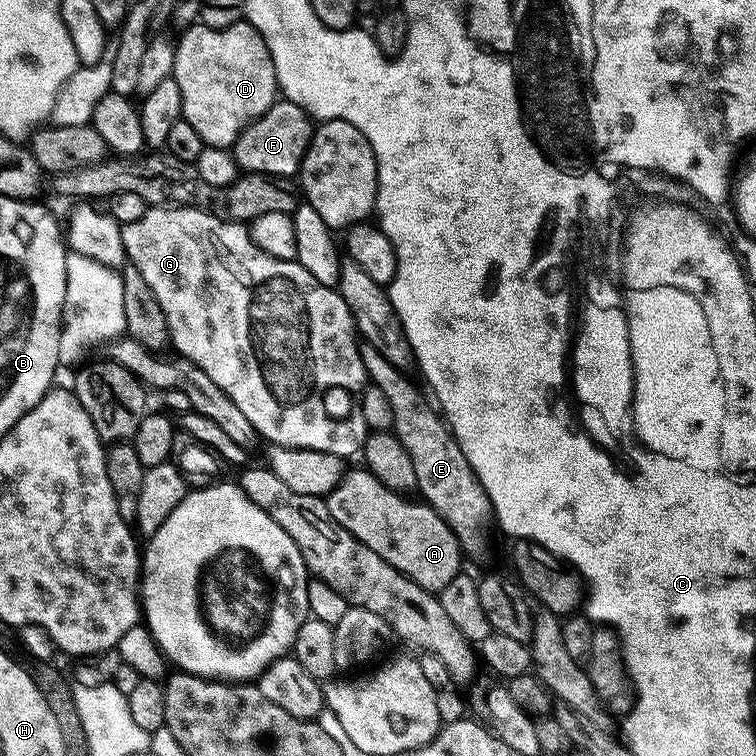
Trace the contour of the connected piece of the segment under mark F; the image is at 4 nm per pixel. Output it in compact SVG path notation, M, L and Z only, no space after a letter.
M283 98L277 99L266 114L245 128L244 133L236 139L236 163L241 169L246 168L244 170L250 174L263 174L269 178L295 177L308 152L313 133L313 121L302 106Z

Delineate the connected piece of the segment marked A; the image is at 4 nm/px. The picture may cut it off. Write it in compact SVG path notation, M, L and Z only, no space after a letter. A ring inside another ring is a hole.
M360 468L353 472L352 469L345 471L340 484L328 493L326 503L330 514L341 526L350 530L358 542L370 546L378 558L390 562L394 570L428 592L439 594L462 572L462 549L454 530L428 503L419 499L407 500L403 491L387 488L373 472Z

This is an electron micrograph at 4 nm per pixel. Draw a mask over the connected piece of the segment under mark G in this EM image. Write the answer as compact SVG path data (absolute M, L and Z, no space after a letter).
M152 206L138 222L130 222L119 229L125 257L132 261L134 266L142 272L142 277L153 291L154 298L165 312L168 323L168 335L171 347L183 356L185 360L194 362L214 381L214 386L222 390L250 418L254 430L268 444L281 444L291 448L305 448L306 450L322 450L326 454L334 454L341 458L347 458L361 451L364 440L370 429L366 426L366 418L362 418L362 406L359 395L369 383L368 375L364 369L364 363L360 357L360 344L358 343L358 331L356 321L346 302L340 297L336 288L327 288L310 274L310 270L303 268L295 260L279 260L266 253L252 241L251 231L243 223L231 220L222 220L213 216L210 212L203 212L197 208L174 208L171 206Z

